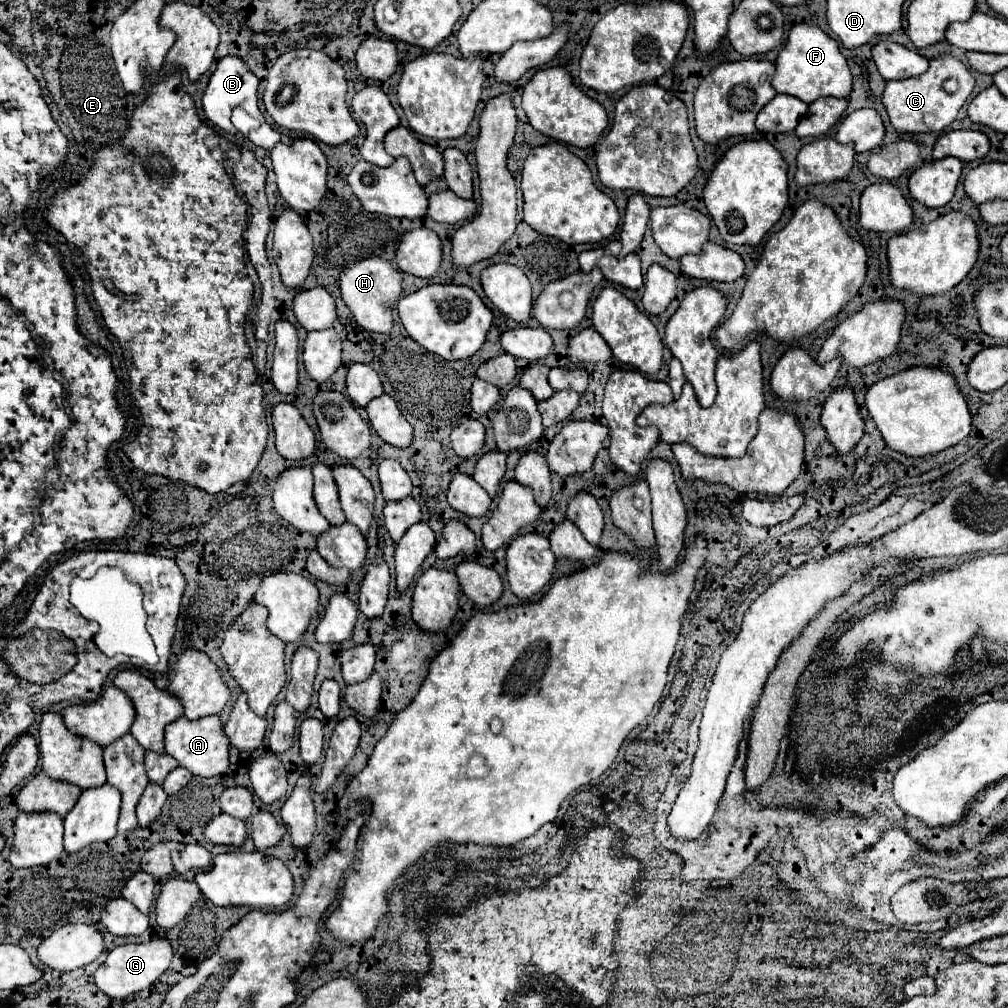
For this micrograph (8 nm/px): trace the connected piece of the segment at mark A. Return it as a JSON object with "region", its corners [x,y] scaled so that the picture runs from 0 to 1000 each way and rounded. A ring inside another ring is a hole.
{"region":[[[184,710],[176,712],[164,722],[164,746],[193,770],[217,770],[227,762],[227,732],[221,726],[217,710],[203,710],[199,714],[184,714]]]}

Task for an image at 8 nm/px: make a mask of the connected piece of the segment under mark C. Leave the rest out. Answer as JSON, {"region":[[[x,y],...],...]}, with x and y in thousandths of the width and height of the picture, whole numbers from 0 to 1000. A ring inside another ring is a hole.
{"region":[[[934,54],[922,60],[922,69],[918,73],[906,75],[900,79],[880,81],[880,87],[876,91],[876,103],[890,131],[934,131],[949,117],[949,111],[957,103],[957,99],[963,95],[965,85],[967,85],[967,79],[959,69],[959,65],[943,54]],[[941,77],[949,79],[947,91],[939,91],[936,87],[938,79]]]}

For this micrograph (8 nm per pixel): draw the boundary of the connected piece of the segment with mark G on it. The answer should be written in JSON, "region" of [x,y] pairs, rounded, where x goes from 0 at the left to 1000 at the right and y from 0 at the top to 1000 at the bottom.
{"region":[[[164,931],[148,933],[148,935],[142,935],[142,937],[116,938],[106,946],[104,954],[94,962],[94,976],[108,990],[120,992],[128,986],[134,986],[134,984],[148,980],[154,972],[158,972],[158,968],[168,960],[170,950],[172,950],[172,942],[170,942],[170,937]]]}

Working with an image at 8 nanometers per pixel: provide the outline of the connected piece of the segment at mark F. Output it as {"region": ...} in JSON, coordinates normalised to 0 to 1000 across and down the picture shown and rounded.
{"region":[[[787,24],[781,36],[779,46],[775,48],[769,60],[769,73],[765,85],[773,93],[789,95],[801,103],[809,101],[814,95],[840,97],[844,91],[844,71],[842,65],[832,52],[832,44],[820,36],[814,28],[805,24]]]}

